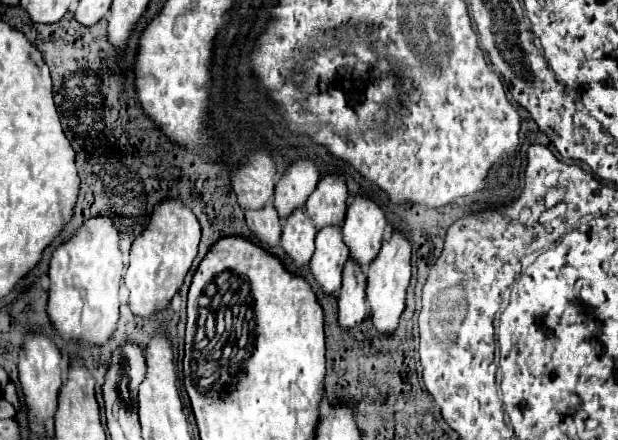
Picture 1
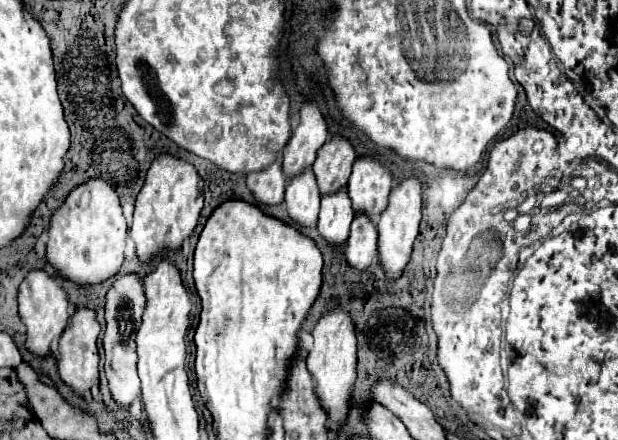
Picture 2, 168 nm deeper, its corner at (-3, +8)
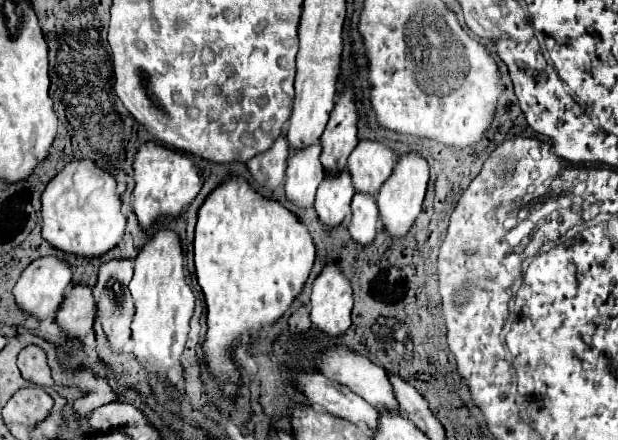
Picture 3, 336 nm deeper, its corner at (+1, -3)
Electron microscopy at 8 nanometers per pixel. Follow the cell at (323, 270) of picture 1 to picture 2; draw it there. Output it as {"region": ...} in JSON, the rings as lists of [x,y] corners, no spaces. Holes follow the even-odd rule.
{"region":[[[347,188],[333,192],[331,196],[321,196],[321,212],[319,212],[319,232],[333,246],[343,246],[349,236],[349,226],[353,220],[351,198],[347,196]]]}

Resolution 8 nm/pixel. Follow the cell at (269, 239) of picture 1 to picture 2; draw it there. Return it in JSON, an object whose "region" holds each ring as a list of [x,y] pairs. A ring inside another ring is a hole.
{"region":[[[281,156],[279,160],[275,160],[275,164],[271,164],[271,168],[263,168],[263,172],[251,172],[251,176],[247,176],[249,190],[259,202],[267,206],[275,206],[283,202],[285,184],[287,184],[287,176],[281,170]]]}

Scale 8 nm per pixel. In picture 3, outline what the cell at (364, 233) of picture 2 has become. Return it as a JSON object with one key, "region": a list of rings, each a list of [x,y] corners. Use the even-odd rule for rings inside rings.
{"region":[[[355,195],[351,209],[353,217],[349,221],[349,233],[359,247],[367,247],[375,239],[375,217],[379,217],[375,199],[371,199],[371,195]]]}

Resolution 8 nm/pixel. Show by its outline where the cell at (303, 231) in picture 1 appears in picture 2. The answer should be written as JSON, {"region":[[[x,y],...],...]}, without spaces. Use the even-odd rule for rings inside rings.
{"region":[[[307,168],[307,172],[299,172],[299,176],[293,176],[287,182],[285,206],[289,216],[297,224],[305,228],[311,228],[317,224],[319,200],[321,200],[321,194],[319,194],[319,186],[311,168]]]}

